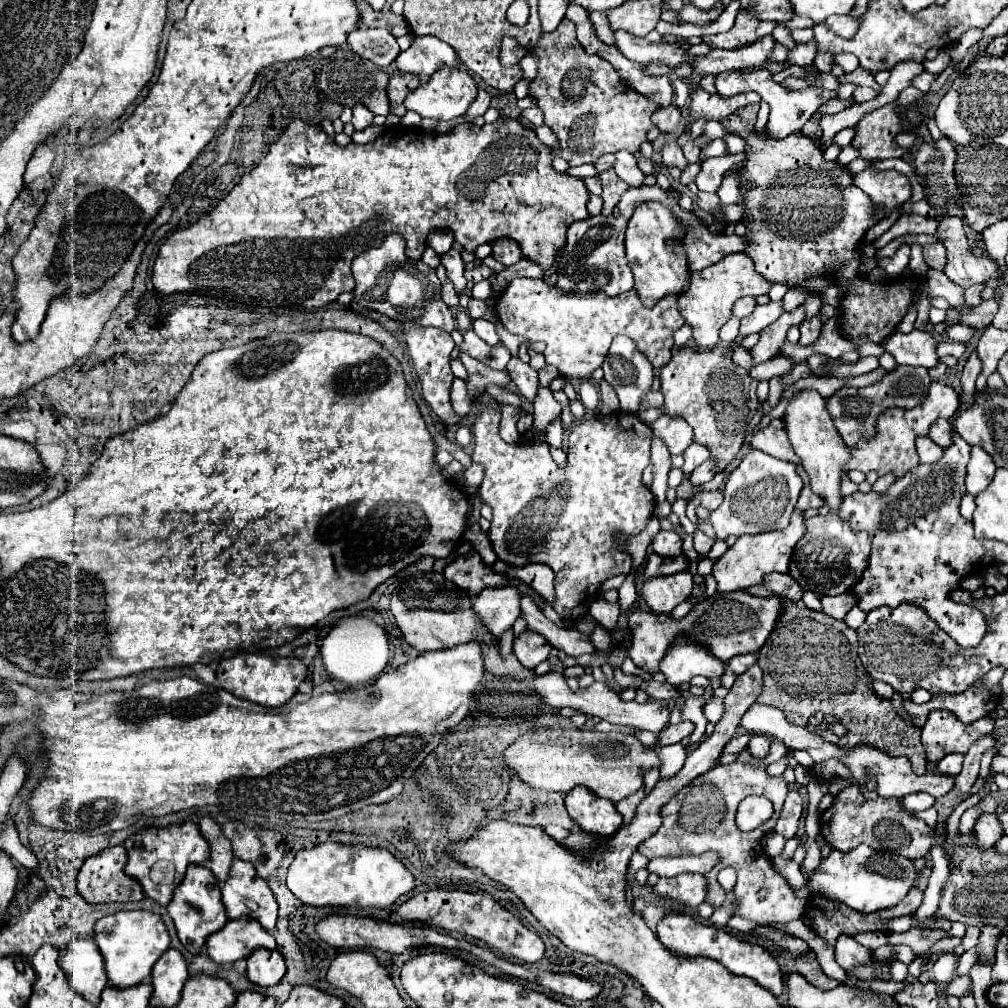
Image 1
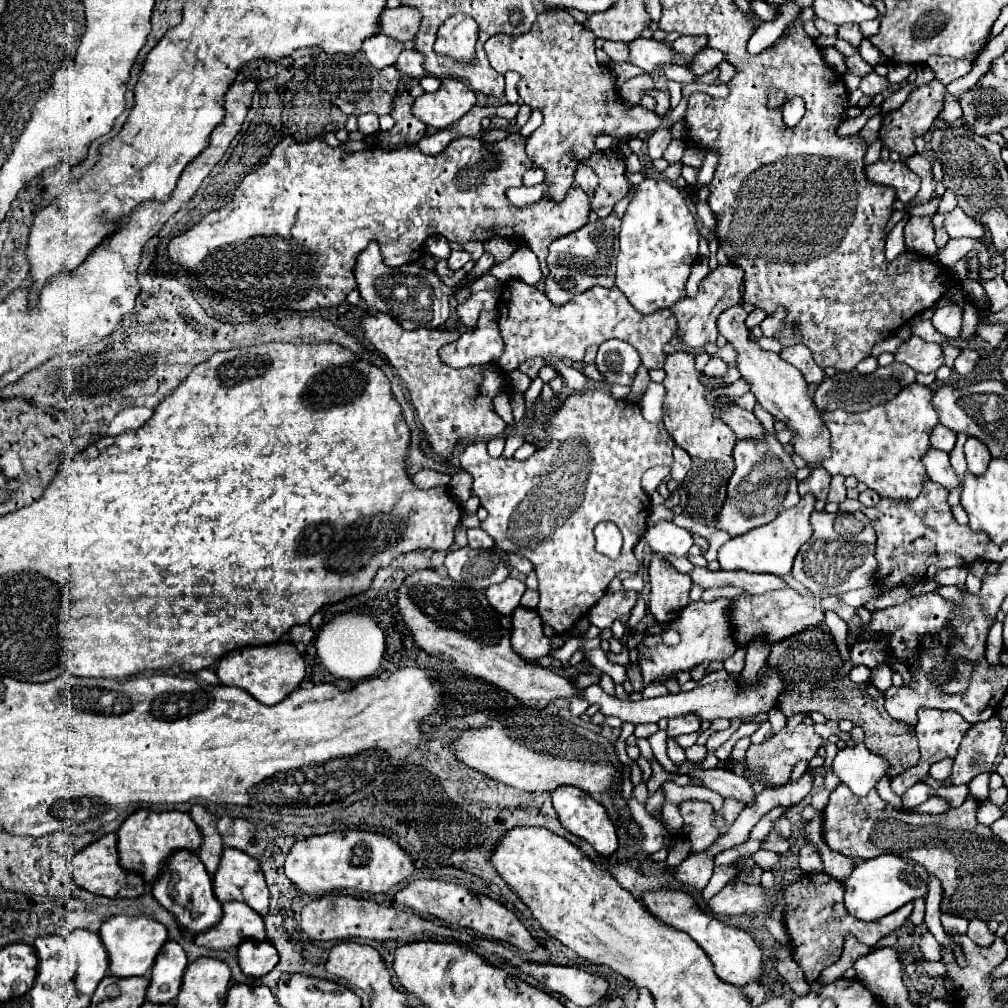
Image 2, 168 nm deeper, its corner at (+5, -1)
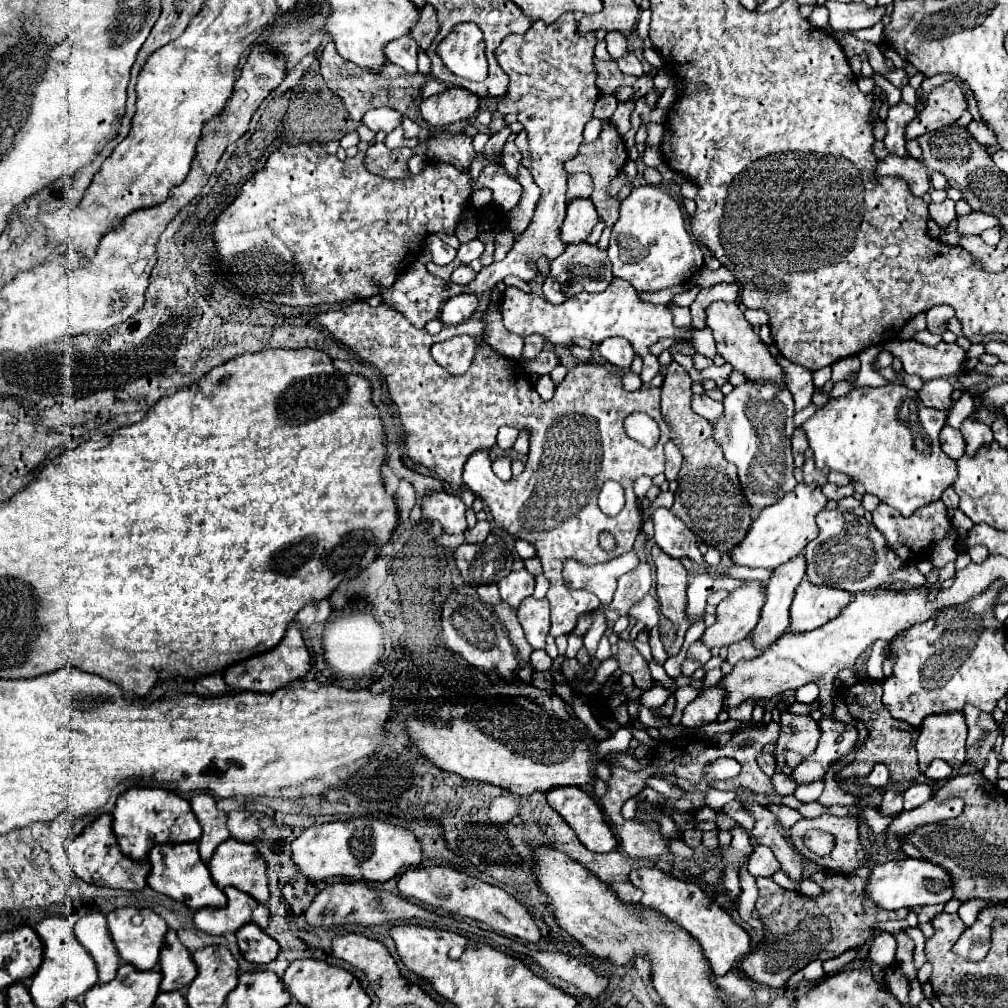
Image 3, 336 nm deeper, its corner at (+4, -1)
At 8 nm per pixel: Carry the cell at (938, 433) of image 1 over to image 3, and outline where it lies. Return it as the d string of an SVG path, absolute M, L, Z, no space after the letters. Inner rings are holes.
M946 425L940 433L940 443L942 443L942 451L952 457L952 459L960 459L964 455L964 447L966 441L962 437L962 433L958 429L952 429L950 425Z

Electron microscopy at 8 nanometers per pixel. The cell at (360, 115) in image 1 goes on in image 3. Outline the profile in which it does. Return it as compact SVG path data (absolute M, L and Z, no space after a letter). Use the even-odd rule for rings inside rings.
M380 107L380 109L372 109L364 115L362 123L372 129L374 133L384 131L384 133L392 133L398 125L402 125L402 113L394 111L390 107Z

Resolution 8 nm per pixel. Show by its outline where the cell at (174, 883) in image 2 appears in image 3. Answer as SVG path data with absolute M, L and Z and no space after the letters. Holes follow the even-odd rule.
M166 843L166 845L154 845L148 853L148 861L152 865L152 871L148 875L148 885L164 893L180 903L186 903L192 911L200 907L224 907L226 895L216 887L216 883L210 877L208 867L200 861L198 855L198 843Z

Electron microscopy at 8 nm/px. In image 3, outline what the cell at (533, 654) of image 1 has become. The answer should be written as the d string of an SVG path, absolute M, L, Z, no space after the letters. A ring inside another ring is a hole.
M526 597L518 607L518 621L524 629L528 643L534 649L546 647L546 635L550 631L550 605L548 599Z

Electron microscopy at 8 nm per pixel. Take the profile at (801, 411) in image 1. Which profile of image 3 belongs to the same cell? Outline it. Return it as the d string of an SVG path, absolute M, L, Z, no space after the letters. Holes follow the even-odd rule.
M716 301L710 303L710 307L706 307L706 325L712 329L716 345L718 345L718 353L726 359L726 363L730 363L734 369L742 371L748 379L774 379L774 381L782 381L782 369L776 363L776 359L770 355L768 347L760 341L760 337L752 331L752 325L746 321L744 313L740 311L738 303L724 303L724 301Z

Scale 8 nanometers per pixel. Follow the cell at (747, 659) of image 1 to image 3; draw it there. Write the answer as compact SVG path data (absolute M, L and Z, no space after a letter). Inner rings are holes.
M750 635L746 637L746 639L742 639L742 641L738 641L738 643L732 643L730 647L728 647L728 663L730 665L736 665L740 659L754 659L754 657L758 657L762 651L760 649L756 649L754 645L752 645L752 639L750 639Z

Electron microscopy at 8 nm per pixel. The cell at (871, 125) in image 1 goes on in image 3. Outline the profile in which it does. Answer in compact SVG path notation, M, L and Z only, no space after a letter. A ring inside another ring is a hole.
M946 81L928 95L924 111L918 113L916 119L906 127L906 139L916 139L928 131L954 125L966 109L968 99L960 87L960 81Z

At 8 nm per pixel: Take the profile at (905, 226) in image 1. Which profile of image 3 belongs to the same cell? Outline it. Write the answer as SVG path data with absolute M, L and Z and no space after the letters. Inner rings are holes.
M974 211L966 217L958 217L958 233L960 235L980 235L984 229L996 227L998 219L994 215L982 213L982 211Z

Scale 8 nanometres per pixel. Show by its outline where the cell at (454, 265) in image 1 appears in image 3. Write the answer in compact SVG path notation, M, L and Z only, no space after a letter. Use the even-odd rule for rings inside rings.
M472 239L472 241L464 243L464 245L460 245L456 259L460 259L464 265L468 265L470 261L478 259L482 255L482 251L484 251L484 243L480 239Z

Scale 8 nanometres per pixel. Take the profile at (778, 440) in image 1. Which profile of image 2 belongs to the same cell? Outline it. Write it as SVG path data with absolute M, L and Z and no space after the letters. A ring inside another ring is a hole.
M739 405L721 407L717 411L717 417L723 419L729 427L733 427L737 439L761 439L761 435L767 433L763 423L753 413L741 409Z

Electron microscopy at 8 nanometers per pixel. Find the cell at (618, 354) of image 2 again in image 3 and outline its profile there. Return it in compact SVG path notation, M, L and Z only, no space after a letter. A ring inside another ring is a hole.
M610 337L610 339L604 339L600 345L598 345L598 351L600 355L610 363L614 365L616 369L624 371L630 367L632 359L634 359L634 349L632 345L626 341L626 339L620 339L620 337Z

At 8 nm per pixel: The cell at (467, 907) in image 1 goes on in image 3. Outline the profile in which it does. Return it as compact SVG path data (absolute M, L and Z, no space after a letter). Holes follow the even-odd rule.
M416 867L408 869L398 879L398 889L404 897L412 901L422 901L432 907L442 907L450 913L458 913L462 917L470 917L474 921L486 923L492 931L502 935L512 935L528 943L536 943L540 939L540 931L528 913L528 909L516 901L512 895L508 895L504 889L488 885L479 878L470 878L462 871L450 869L450 867Z

